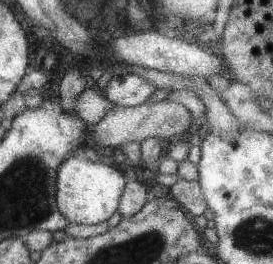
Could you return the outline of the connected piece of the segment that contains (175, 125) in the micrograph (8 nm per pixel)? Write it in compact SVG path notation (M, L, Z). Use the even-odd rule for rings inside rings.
M165 99L158 103L145 101L137 107L111 107L107 111L107 115L95 126L93 139L99 147L115 150L131 141L140 142L151 137L159 137L163 140L173 137L176 140L181 134L192 130L194 127L195 122L191 116L191 111L185 105Z

